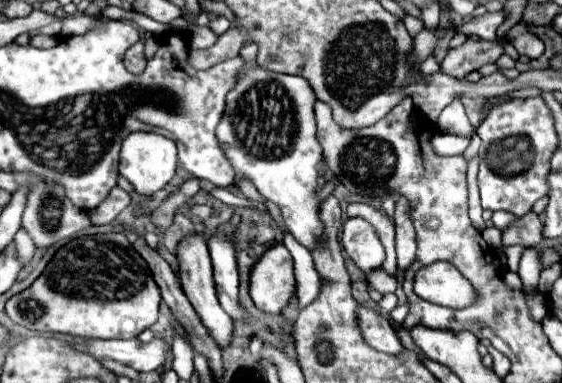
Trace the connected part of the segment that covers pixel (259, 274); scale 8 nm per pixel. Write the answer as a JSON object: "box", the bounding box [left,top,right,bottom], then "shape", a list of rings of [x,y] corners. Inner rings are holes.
{"box":[250,244,296,314],"shape":[[[278,244],[250,274],[250,296],[258,310],[280,314],[296,296],[294,260],[286,246]]]}

